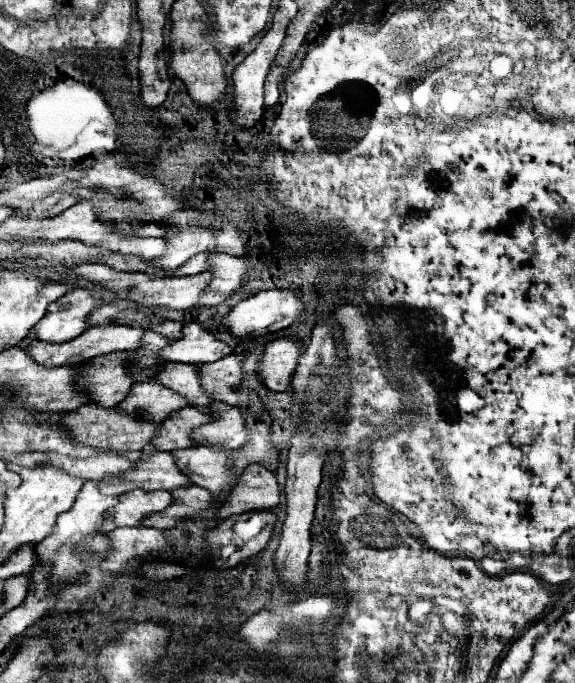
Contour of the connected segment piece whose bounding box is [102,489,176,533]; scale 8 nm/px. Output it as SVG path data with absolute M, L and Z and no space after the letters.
M140 489L128 491L128 493L120 495L120 503L118 503L116 507L112 507L112 509L106 511L106 521L104 521L102 531L108 533L108 531L114 531L114 529L118 529L118 527L142 527L142 521L144 521L148 515L160 513L160 511L168 509L174 501L176 501L176 499L174 499L168 491L152 491L152 493L150 493L150 491L140 491Z

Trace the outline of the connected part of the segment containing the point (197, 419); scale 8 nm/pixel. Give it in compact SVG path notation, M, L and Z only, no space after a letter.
M184 407L184 411L172 415L160 425L160 431L156 433L156 439L152 445L160 451L174 451L174 449L188 449L188 447L198 447L198 443L190 437L190 433L200 427L210 423L212 417L208 413L202 413L196 407Z

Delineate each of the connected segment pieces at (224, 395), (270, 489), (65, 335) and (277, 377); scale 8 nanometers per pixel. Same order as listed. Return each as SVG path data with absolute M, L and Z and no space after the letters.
M236 355L222 357L214 363L198 365L200 381L208 397L228 405L240 405L240 381L242 381L242 361Z
M248 465L240 475L238 485L226 497L218 517L226 519L230 515L242 515L248 511L274 509L280 503L280 487L272 471L262 465Z
M78 287L66 293L60 301L48 307L48 313L40 323L36 323L36 335L48 343L64 343L76 339L90 327L90 311L100 307L102 299L92 293L92 289Z
M278 337L270 341L258 365L258 373L264 379L266 387L280 393L288 391L300 355L302 355L302 343L298 343L296 339Z

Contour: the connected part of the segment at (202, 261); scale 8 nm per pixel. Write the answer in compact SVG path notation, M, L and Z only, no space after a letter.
M194 255L192 259L188 259L182 267L178 267L174 273L176 275L194 275L194 273L200 273L200 271L210 271L212 269L212 263L210 263L210 255Z

